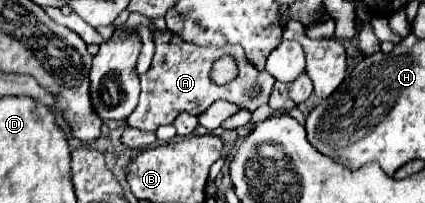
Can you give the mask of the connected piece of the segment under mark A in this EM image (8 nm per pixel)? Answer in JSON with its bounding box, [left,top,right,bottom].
[126,30,276,132]

